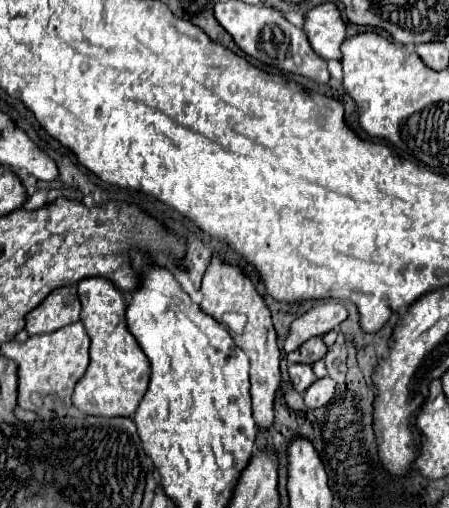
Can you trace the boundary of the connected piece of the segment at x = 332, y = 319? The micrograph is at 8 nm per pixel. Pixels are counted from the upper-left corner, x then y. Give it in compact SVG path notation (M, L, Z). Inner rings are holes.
M329 300L325 304L311 308L307 314L303 314L291 324L291 332L283 346L285 352L289 354L297 350L305 340L313 336L327 334L329 330L339 326L343 320L347 320L347 308L339 300Z

